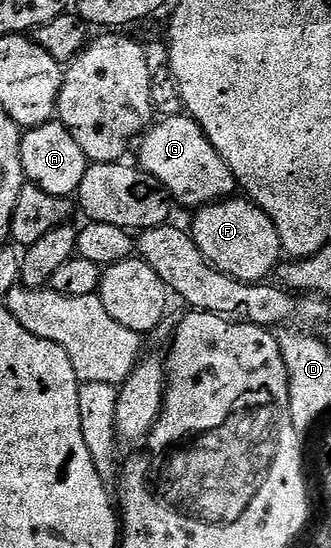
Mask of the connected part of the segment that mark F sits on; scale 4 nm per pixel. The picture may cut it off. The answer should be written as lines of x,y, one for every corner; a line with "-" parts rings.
233,196
218,202
212,202
209,206
201,206
195,211
196,219
190,225
192,239
198,244
202,256
211,266
228,274
239,282
263,283
267,274
271,275
282,261
280,249
280,237
266,212
260,209
255,202
244,196

